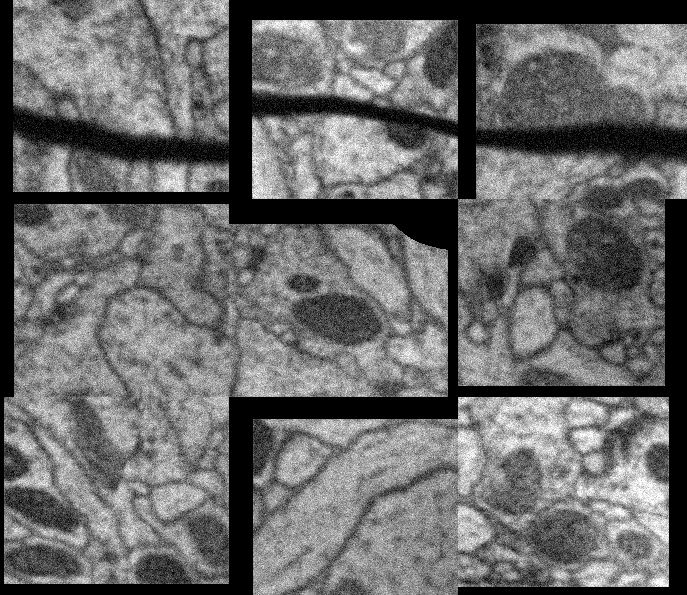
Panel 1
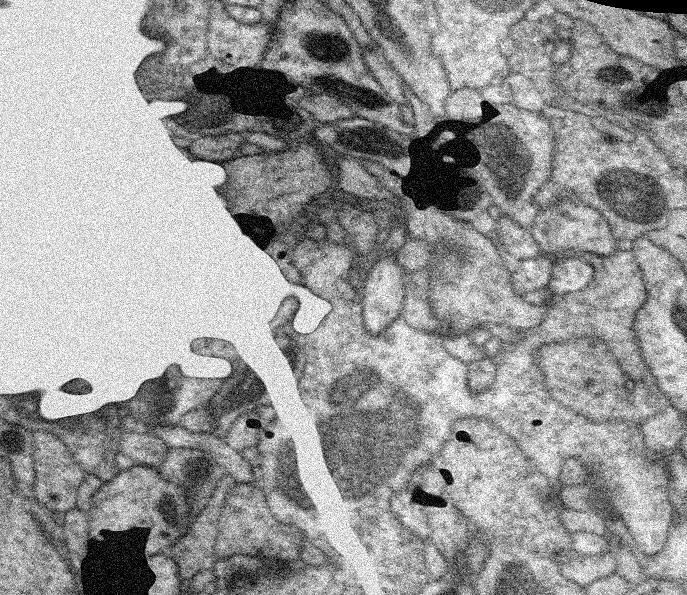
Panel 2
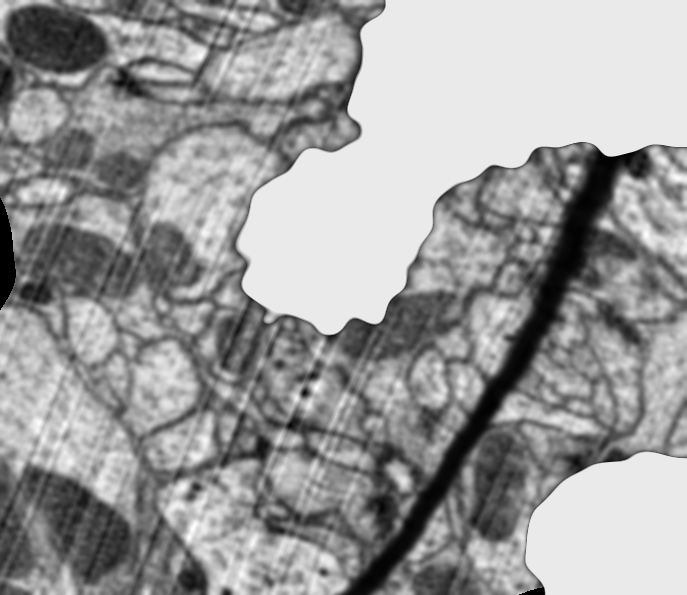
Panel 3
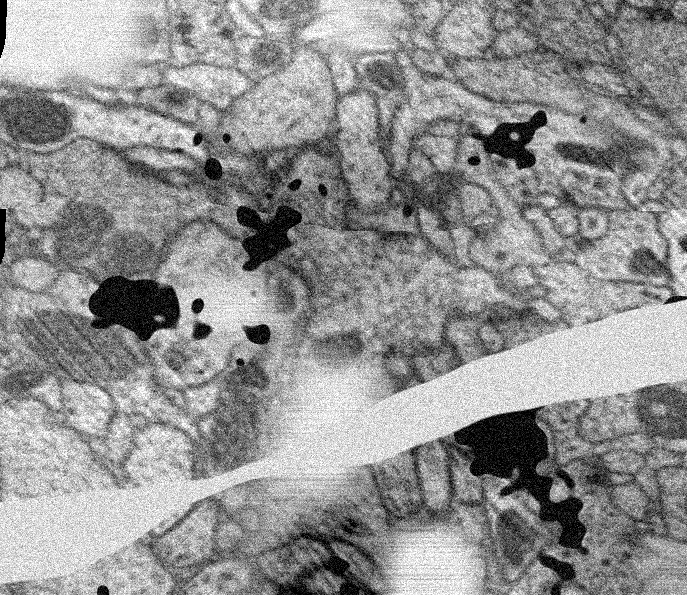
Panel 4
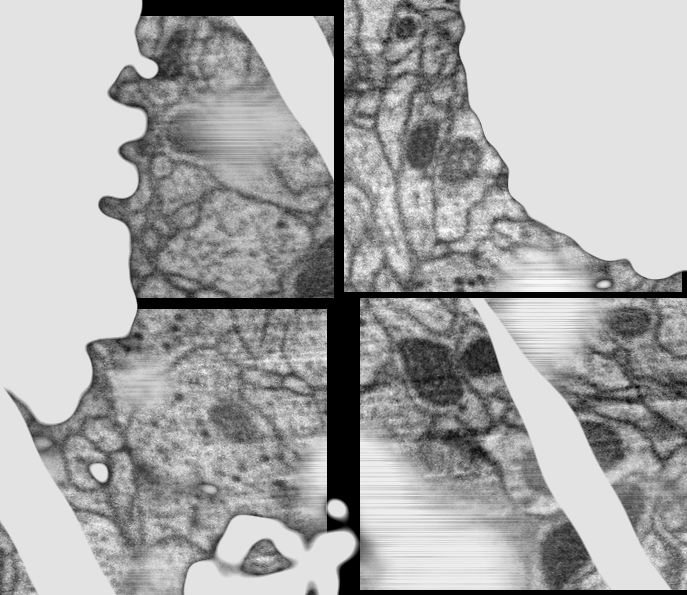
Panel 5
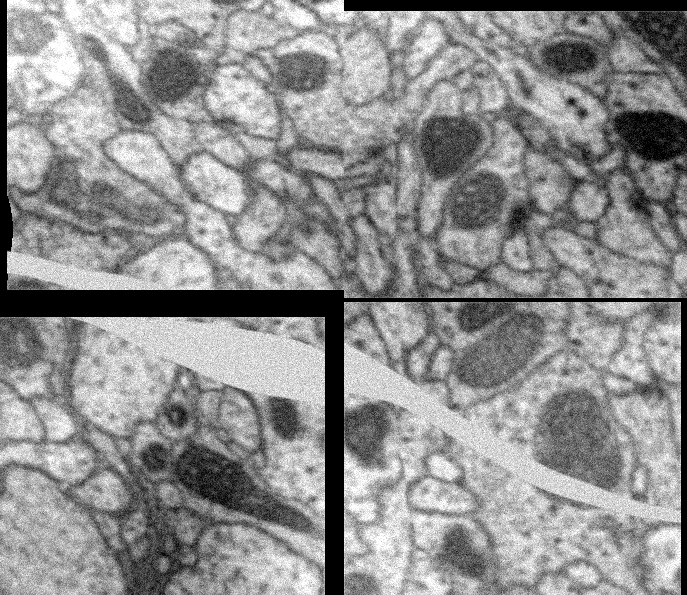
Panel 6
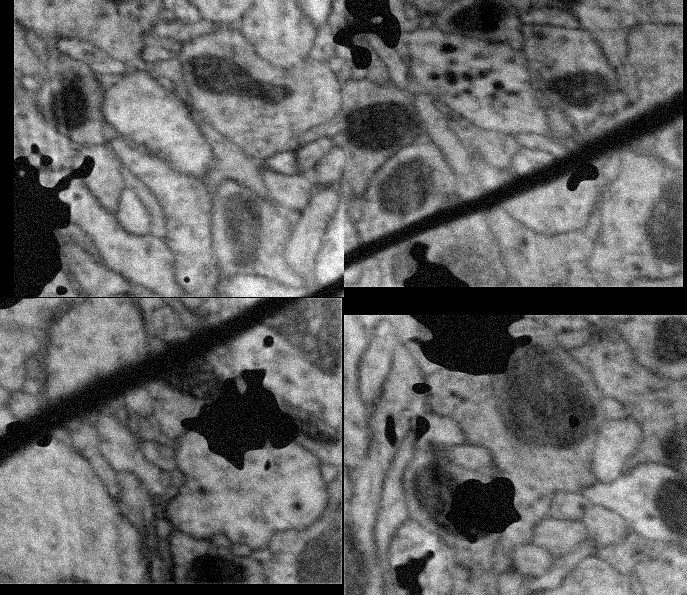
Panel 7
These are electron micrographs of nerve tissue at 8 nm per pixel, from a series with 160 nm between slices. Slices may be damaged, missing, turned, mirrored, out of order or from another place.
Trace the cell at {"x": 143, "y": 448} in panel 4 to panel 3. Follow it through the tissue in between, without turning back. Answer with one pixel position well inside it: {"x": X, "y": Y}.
{"x": 166, "y": 383}

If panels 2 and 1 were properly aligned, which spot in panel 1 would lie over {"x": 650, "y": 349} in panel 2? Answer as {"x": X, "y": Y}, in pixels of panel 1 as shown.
{"x": 127, "y": 360}

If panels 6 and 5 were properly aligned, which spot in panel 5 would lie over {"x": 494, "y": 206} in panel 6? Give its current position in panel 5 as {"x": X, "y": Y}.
{"x": 466, "y": 172}

